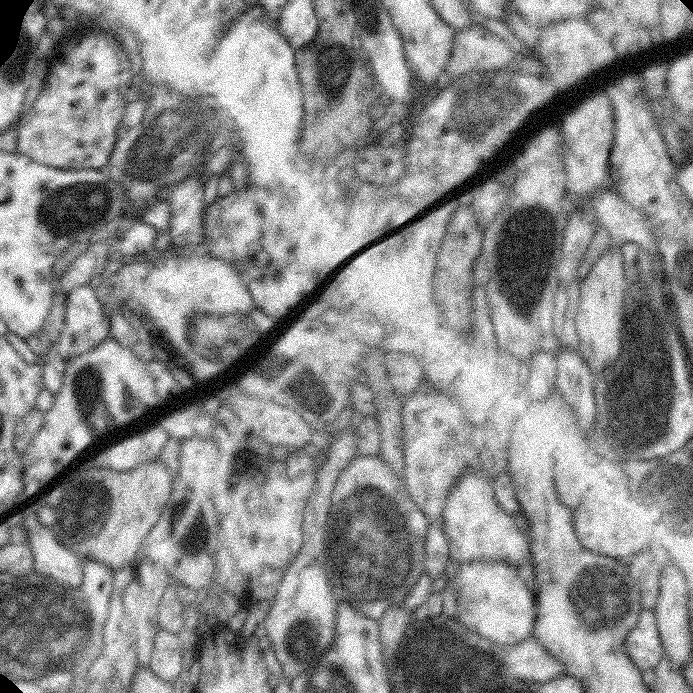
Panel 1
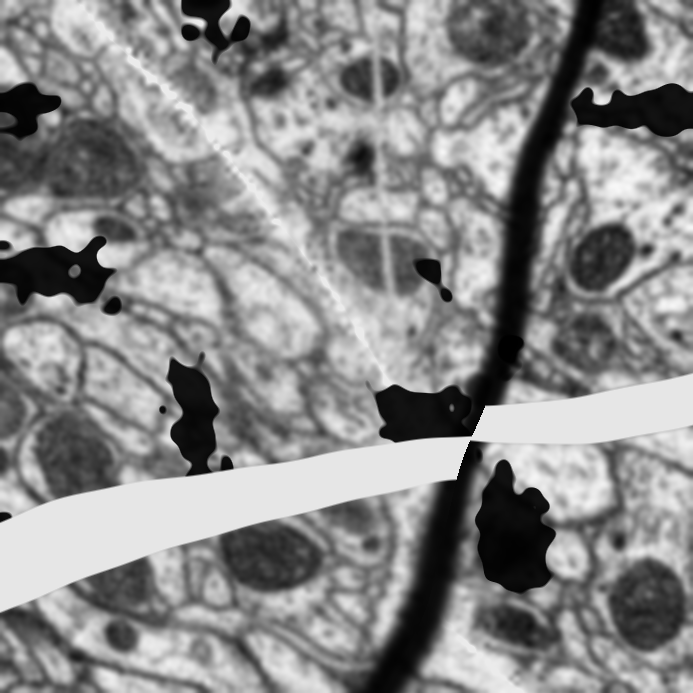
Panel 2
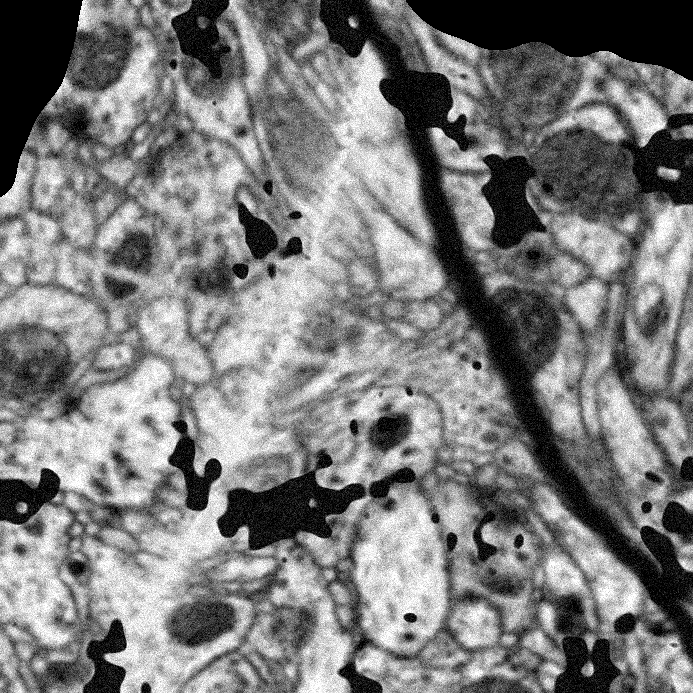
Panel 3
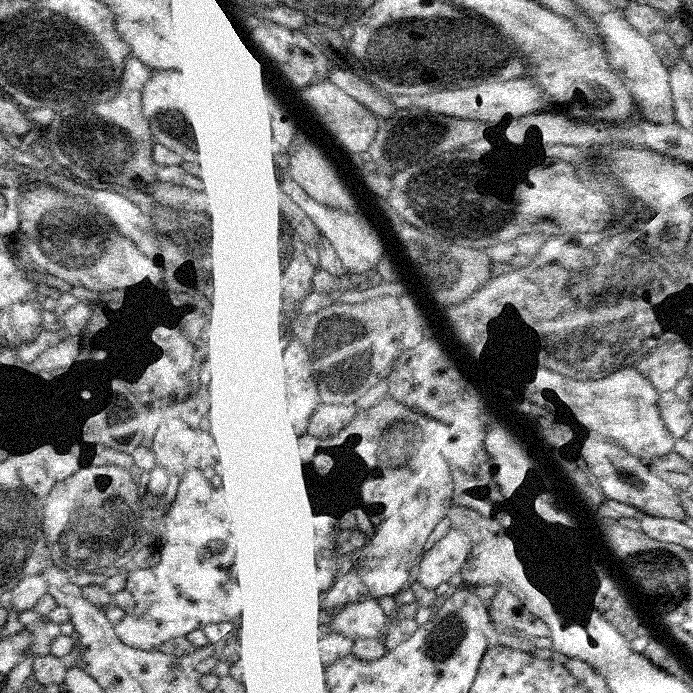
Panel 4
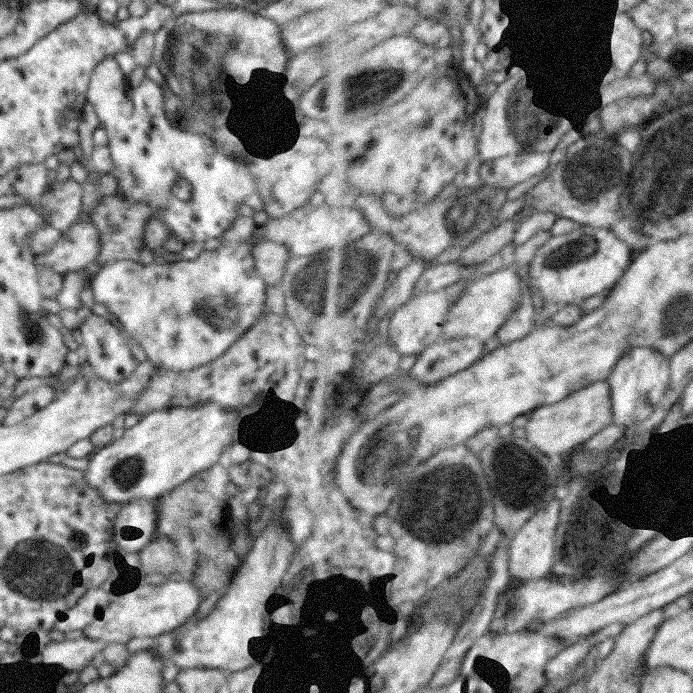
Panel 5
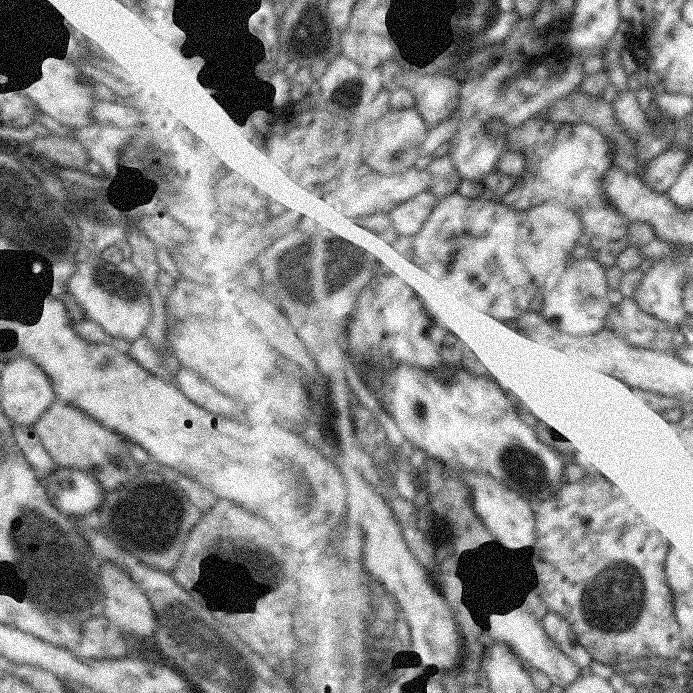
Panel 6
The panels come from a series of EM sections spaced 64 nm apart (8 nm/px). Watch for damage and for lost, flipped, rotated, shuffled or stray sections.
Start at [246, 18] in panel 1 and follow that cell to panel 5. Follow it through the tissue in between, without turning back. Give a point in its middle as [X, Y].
[165, 446]

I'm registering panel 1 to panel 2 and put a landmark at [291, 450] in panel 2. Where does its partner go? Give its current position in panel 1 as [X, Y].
[469, 323]

